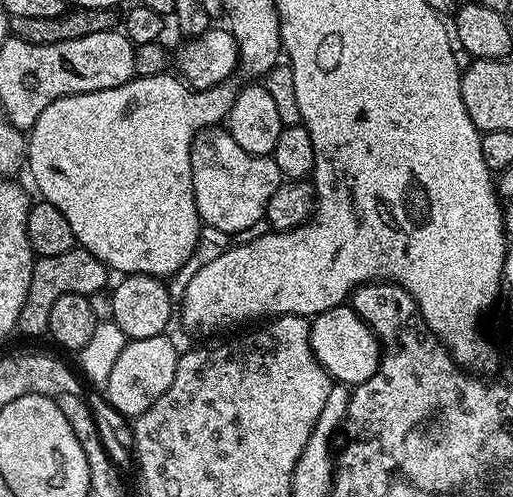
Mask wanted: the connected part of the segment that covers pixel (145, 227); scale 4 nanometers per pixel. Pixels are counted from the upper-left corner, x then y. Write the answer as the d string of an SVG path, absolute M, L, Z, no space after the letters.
M164 72L144 78L136 76L117 88L98 90L88 94L74 94L53 100L53 104L49 104L49 108L45 108L45 112L41 112L41 116L37 116L37 120L31 125L27 138L25 162L28 167L31 165L31 178L35 181L36 188L43 193L40 194L42 201L53 204L53 208L60 210L61 216L65 216L65 220L69 220L69 228L73 228L73 236L82 249L87 250L93 256L97 256L97 260L106 264L108 271L120 270L118 273L123 276L152 274L154 278L166 279L192 261L191 253L194 252L195 245L199 242L199 230L201 231L197 204L193 196L193 172L191 171L191 144L201 130L199 114L195 110L203 110L204 123L202 125L211 128L218 123L215 121L219 117L222 119L225 112L231 111L235 103L237 86L234 86L234 81L225 81L219 86L212 86L210 90L194 91L186 82L180 80L174 73L172 74L171 72Z

